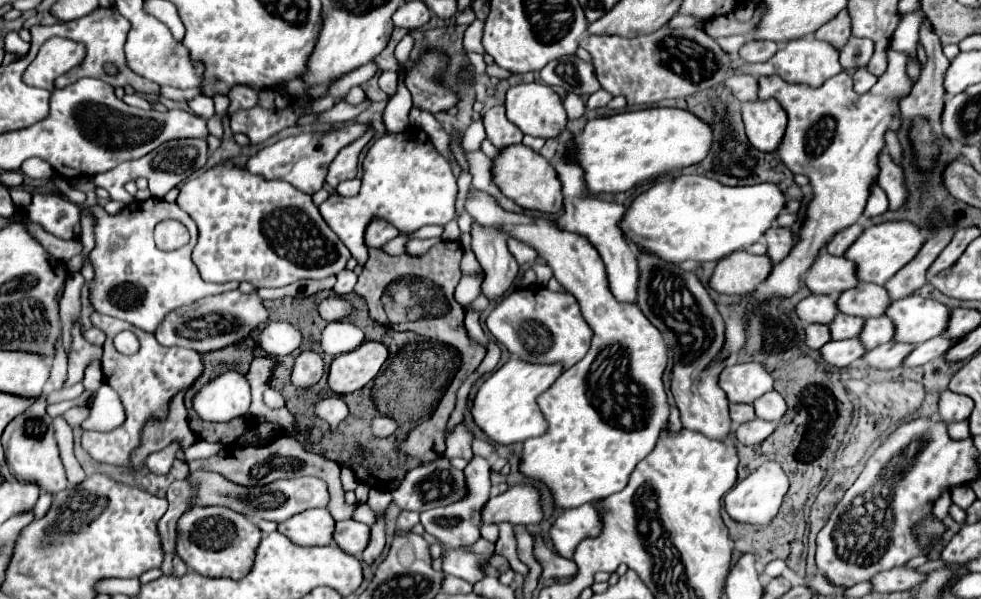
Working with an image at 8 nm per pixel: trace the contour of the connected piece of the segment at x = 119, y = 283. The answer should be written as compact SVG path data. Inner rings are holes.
M147 199L141 203L133 201L115 215L109 215L99 205L85 209L93 217L95 235L95 249L89 253L95 269L95 279L89 283L89 299L95 311L123 319L143 331L153 331L171 309L239 287L237 281L207 283L199 277L199 271L191 261L191 251L197 243L197 227L177 203L167 203L163 199ZM163 219L179 219L189 229L191 241L171 253L157 249L153 241L153 227Z

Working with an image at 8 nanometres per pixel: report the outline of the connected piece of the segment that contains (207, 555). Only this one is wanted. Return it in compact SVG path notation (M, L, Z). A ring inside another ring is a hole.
M193 507L177 521L175 553L201 575L241 579L253 567L259 541L261 531L245 515L227 507Z

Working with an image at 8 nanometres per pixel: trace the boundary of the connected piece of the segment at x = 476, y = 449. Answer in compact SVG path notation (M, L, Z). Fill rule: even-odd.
M479 439L473 440L472 451L474 454L480 455L485 458L492 458L496 453L496 449L490 441Z

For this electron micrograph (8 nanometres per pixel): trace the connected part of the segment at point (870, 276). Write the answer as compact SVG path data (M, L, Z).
M907 221L879 223L879 225L867 227L859 235L859 239L847 249L847 253L843 257L847 257L849 261L855 263L855 273L857 273L859 281L883 285L889 277L893 277L903 265L907 265L915 257L915 253L923 245L923 241L925 241L925 235L921 235L919 227L915 227Z

